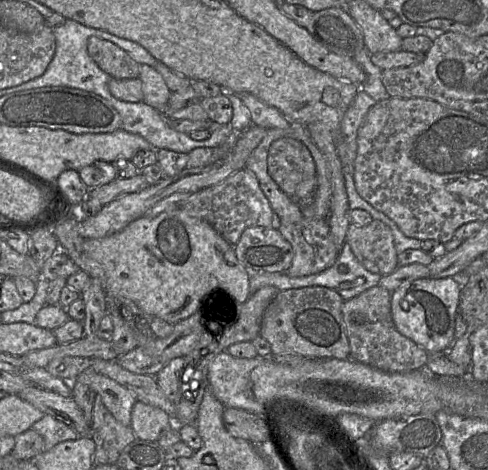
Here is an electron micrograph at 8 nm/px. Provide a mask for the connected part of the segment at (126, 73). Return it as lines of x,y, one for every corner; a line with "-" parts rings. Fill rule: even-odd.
92,36
87,42
87,51
99,68
115,79
136,79
140,64
117,45

